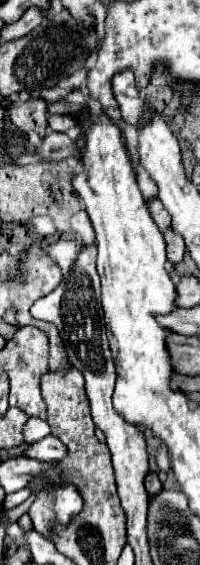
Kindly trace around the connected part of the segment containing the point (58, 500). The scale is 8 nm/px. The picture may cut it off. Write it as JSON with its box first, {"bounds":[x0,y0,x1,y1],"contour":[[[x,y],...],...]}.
{"bounds":[28,486,84,538],"contour":[[[58,486],[58,488],[48,488],[38,492],[28,514],[34,522],[36,532],[44,534],[44,538],[50,538],[52,526],[56,524],[68,526],[72,516],[76,516],[82,506],[84,502],[80,500],[76,488]]]}

